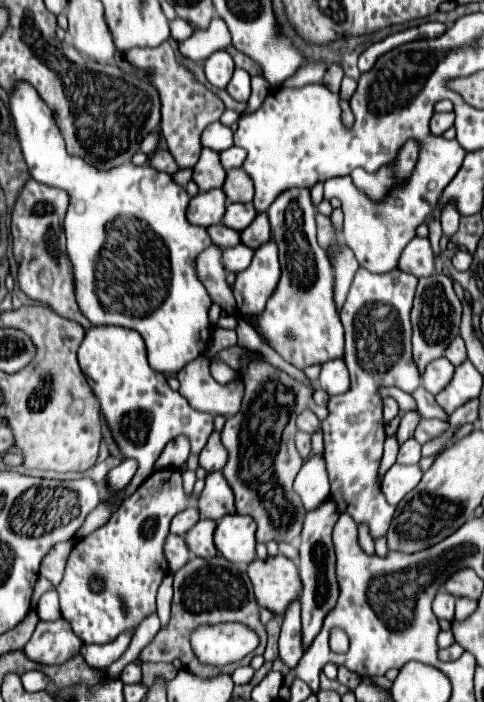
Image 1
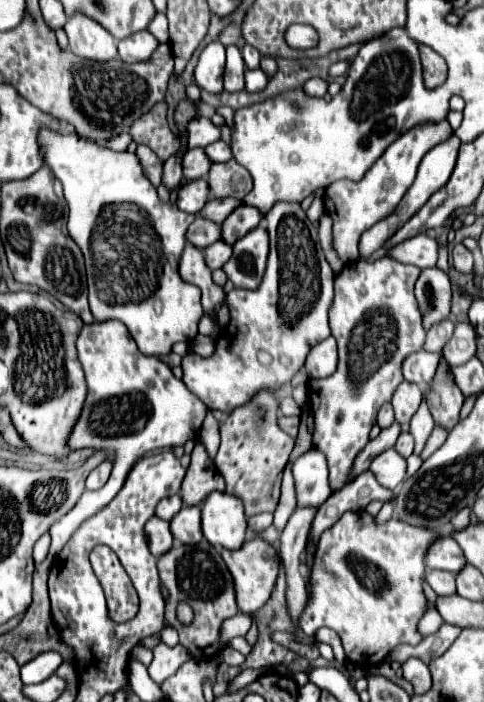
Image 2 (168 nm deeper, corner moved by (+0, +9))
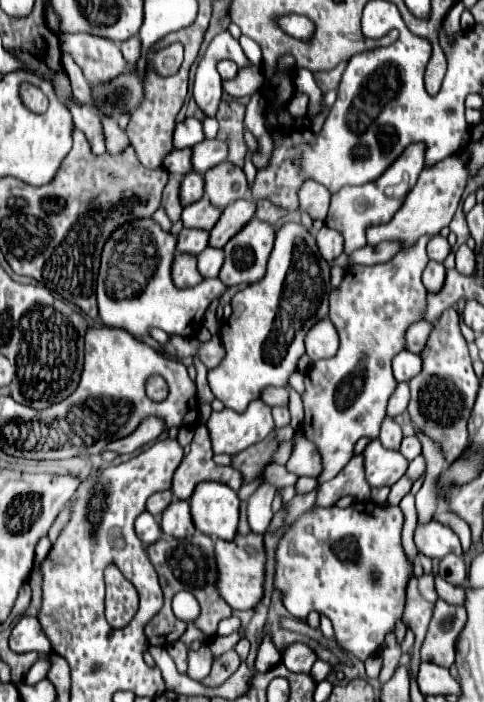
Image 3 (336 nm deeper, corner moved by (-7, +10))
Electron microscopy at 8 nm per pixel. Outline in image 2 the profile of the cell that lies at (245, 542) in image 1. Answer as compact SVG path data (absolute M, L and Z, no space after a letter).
M209 493L201 503L201 531L203 537L215 547L241 547L247 531L243 503L227 493Z

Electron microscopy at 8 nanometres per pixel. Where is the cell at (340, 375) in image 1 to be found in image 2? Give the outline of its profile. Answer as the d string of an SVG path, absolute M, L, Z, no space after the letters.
M327 337L309 351L305 359L305 369L311 379L317 379L331 375L335 367L337 367L337 343L333 337Z

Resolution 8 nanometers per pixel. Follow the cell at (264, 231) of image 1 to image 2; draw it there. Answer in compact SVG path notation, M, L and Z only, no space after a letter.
M241 203L223 223L221 223L221 241L225 243L235 243L237 239L241 239L247 231L255 229L255 225L259 225L259 221L263 219L263 215L259 211L255 211L255 207L249 207L245 203Z

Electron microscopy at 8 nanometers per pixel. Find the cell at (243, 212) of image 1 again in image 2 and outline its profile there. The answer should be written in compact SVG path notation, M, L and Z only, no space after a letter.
M211 199L211 201L205 203L205 207L197 215L219 225L219 223L223 223L223 219L227 219L227 215L237 205L239 205L239 201L235 201L235 199Z

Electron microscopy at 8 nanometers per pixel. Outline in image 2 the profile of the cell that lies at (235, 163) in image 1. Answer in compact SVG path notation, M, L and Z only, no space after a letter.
M215 141L213 145L209 145L209 147L205 147L203 149L205 153L207 153L207 157L211 159L211 163L223 163L223 161L229 161L233 155L231 155L231 147L225 143L225 141Z

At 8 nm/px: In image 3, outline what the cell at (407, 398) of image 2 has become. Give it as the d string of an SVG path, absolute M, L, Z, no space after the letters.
M400 382L396 392L392 394L392 398L388 402L388 414L398 416L398 414L406 412L408 402L410 402L410 386L408 386L408 382Z

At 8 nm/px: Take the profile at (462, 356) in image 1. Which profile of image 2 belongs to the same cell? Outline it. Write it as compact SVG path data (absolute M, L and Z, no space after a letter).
M445 319L441 323L435 323L427 331L423 349L425 351L433 351L433 353L435 351L441 351L445 347L445 343L451 339L451 335L453 335L453 323L449 319Z

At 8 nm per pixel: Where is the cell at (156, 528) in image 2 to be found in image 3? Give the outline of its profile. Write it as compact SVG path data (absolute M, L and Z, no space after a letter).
M144 512L138 520L136 520L136 534L142 542L146 542L148 546L152 542L158 542L162 538L162 528L160 528L160 522L150 514L150 512Z

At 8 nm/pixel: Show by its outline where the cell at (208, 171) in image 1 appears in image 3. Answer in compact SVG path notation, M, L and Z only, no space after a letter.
M184 148L184 150L172 150L166 160L164 160L164 168L170 174L178 174L178 176L186 176L190 174L192 168L192 150Z

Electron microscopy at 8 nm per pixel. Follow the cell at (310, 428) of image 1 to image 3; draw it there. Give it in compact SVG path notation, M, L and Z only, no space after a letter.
M266 388L262 392L262 400L268 406L288 406L288 390L286 388Z

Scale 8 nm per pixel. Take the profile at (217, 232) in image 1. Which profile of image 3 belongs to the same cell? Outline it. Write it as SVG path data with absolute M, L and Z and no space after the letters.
M182 228L178 234L178 252L188 252L188 254L200 254L206 248L206 238L208 230L186 230Z

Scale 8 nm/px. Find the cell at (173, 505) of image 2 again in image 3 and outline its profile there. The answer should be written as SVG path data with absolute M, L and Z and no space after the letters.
M166 490L166 492L158 492L158 494L154 494L152 498L148 498L148 502L146 502L146 510L148 510L150 514L154 514L156 520L160 520L162 510L166 510L166 506L170 506L172 500L174 500L174 494L172 494L170 490Z

